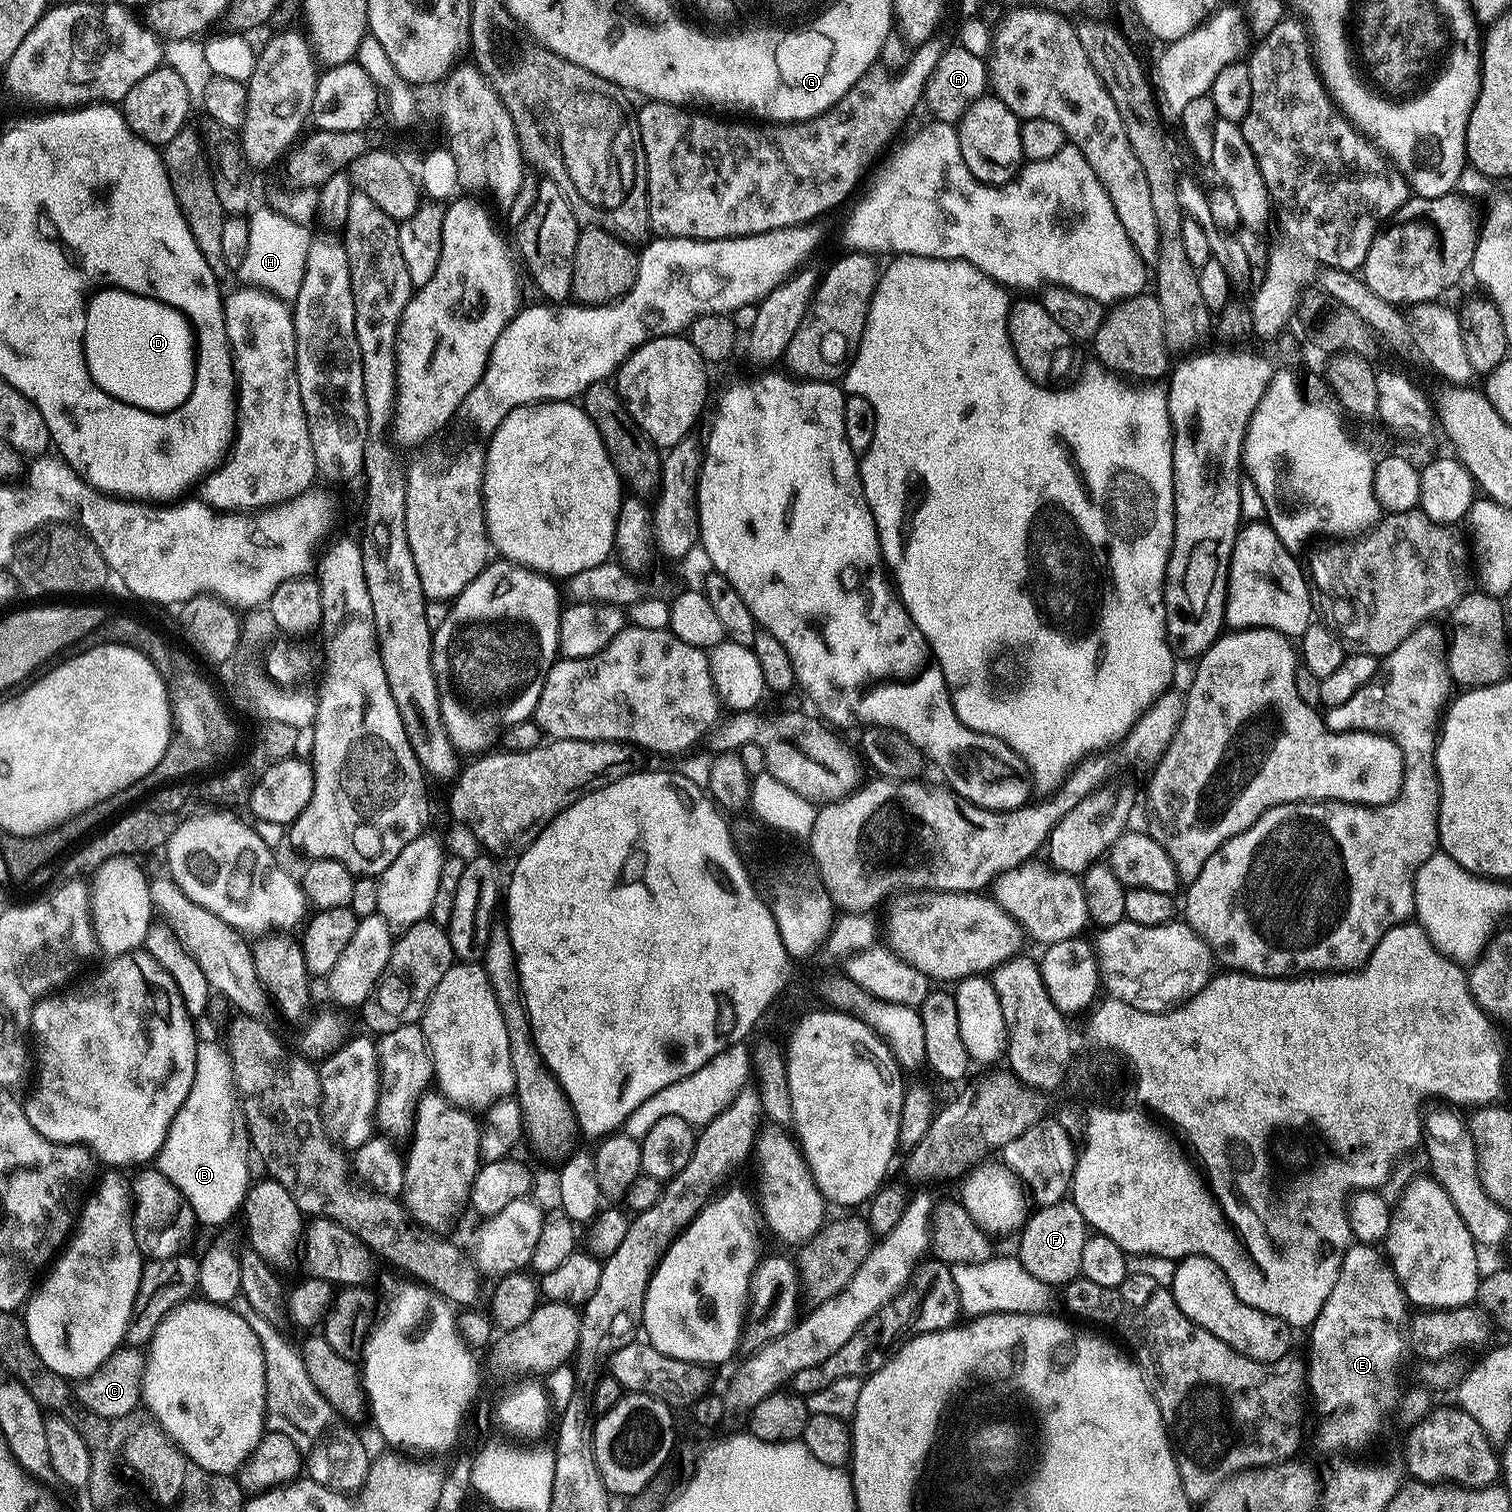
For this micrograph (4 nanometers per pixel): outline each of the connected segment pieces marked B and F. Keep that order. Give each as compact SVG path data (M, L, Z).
M201 1039L196 1045L194 1086L190 1086L190 1094L186 1094L186 1102L182 1102L166 1134L166 1142L158 1157L158 1171L183 1194L201 1225L224 1224L235 1212L237 1215L243 1209L244 1196L250 1187L248 1156L250 1160L245 1133L238 1127L238 1097L234 1091L232 1063L227 1047L223 1043L215 1044L212 1040Z
M1071 1198L1037 1207L1035 1210L1037 1212L1033 1216L1031 1213L1025 1219L1019 1233L1019 1236L1021 1235L1019 1267L1034 1278L1038 1278L1041 1285L1068 1284L1080 1276L1082 1246L1086 1246L1090 1235L1088 1223L1082 1218L1082 1210L1078 1210L1078 1206Z

